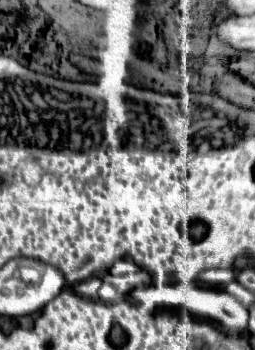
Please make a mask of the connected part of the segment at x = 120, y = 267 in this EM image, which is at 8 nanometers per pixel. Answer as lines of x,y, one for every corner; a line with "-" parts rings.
118,260
112,268
110,274
128,274
128,272
138,272
140,268
136,264
132,264
130,260

